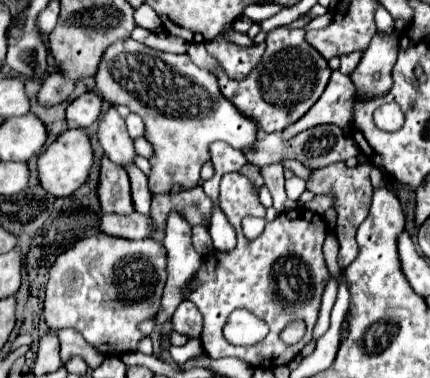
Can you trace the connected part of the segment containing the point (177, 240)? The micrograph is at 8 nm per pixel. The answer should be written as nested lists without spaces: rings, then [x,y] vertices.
[[[172,214],[172,218],[168,220],[168,228],[166,228],[166,238],[164,238],[164,248],[166,248],[166,270],[168,270],[168,280],[166,280],[166,288],[164,288],[164,296],[162,296],[162,308],[158,310],[156,314],[156,320],[158,320],[158,326],[154,330],[154,334],[150,336],[152,342],[154,342],[154,356],[160,358],[160,328],[164,322],[170,320],[172,312],[176,310],[176,306],[180,304],[180,286],[188,284],[188,280],[196,274],[196,270],[200,268],[202,264],[202,256],[194,250],[192,246],[192,228],[186,224],[184,218],[180,218],[178,214]]]

